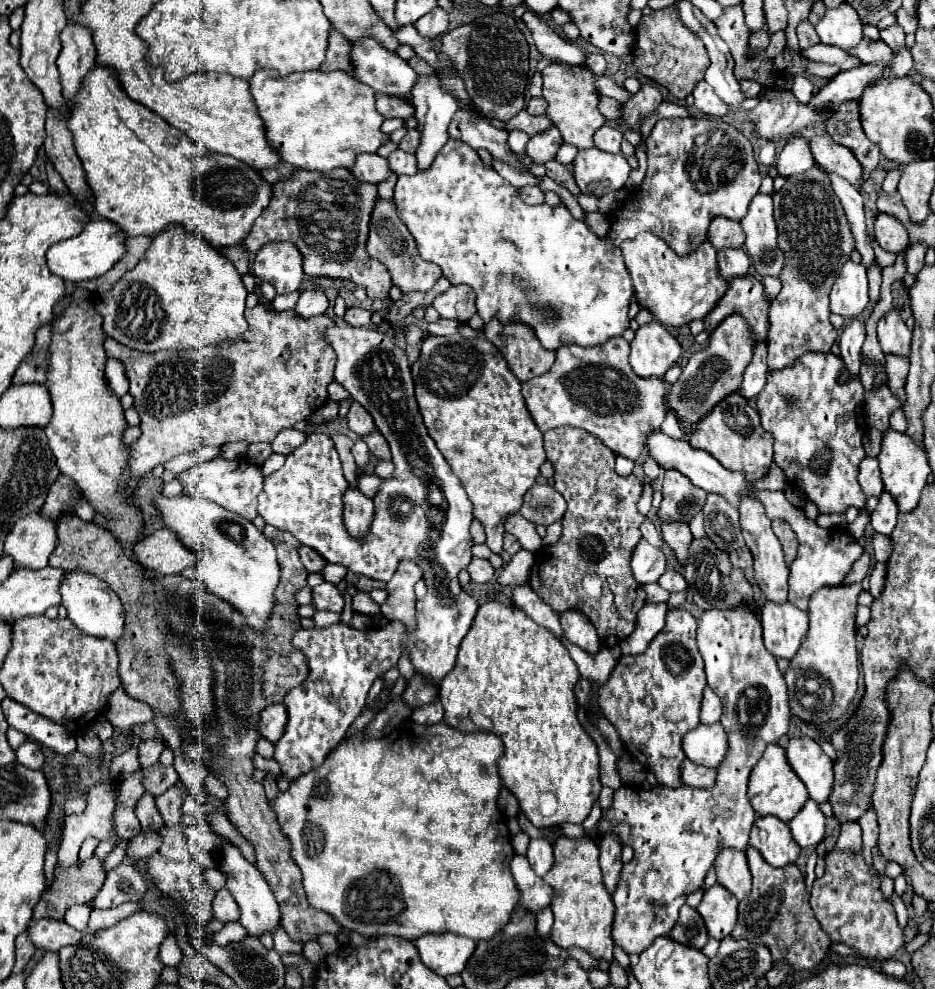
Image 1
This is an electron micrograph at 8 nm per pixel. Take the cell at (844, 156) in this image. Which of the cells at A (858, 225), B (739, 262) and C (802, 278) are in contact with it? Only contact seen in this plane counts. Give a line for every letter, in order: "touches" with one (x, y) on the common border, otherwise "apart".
A: touches (845, 179)
B: apart
C: touches (821, 167)

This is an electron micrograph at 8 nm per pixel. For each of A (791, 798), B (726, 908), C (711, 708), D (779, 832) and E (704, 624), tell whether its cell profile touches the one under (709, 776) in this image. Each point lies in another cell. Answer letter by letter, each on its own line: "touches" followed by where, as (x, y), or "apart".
A: apart
B: apart
C: apart
D: apart
E: touches (702, 787)

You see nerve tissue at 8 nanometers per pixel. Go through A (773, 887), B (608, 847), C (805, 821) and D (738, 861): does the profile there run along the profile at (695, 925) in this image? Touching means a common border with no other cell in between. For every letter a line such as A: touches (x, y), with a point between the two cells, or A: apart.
A: apart
B: apart
C: apart
D: apart

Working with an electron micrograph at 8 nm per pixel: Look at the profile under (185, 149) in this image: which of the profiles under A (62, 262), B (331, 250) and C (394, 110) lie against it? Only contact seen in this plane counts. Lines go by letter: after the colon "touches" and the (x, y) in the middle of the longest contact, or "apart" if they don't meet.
A: touches (113, 223)
B: touches (260, 215)
C: apart

